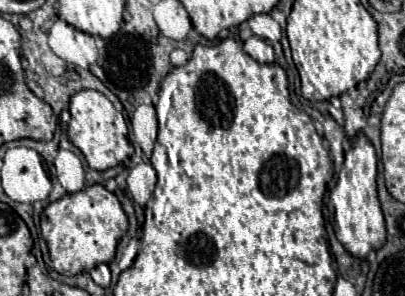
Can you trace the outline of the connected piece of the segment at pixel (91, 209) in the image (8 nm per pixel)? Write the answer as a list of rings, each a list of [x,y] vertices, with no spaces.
[[[93,184],[87,190],[65,194],[51,202],[41,214],[40,229],[47,240],[50,267],[63,276],[75,276],[89,272],[97,264],[109,264],[115,258],[117,244],[127,232],[127,216],[113,192],[101,184]]]

